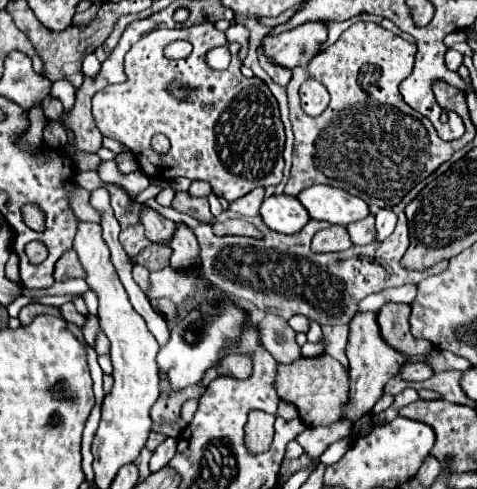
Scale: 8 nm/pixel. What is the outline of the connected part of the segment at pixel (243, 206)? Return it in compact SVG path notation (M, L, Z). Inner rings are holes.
M254 188L246 196L234 200L230 204L230 210L238 212L238 214L244 214L244 216L258 216L258 208L260 208L262 200L264 200L264 188Z

